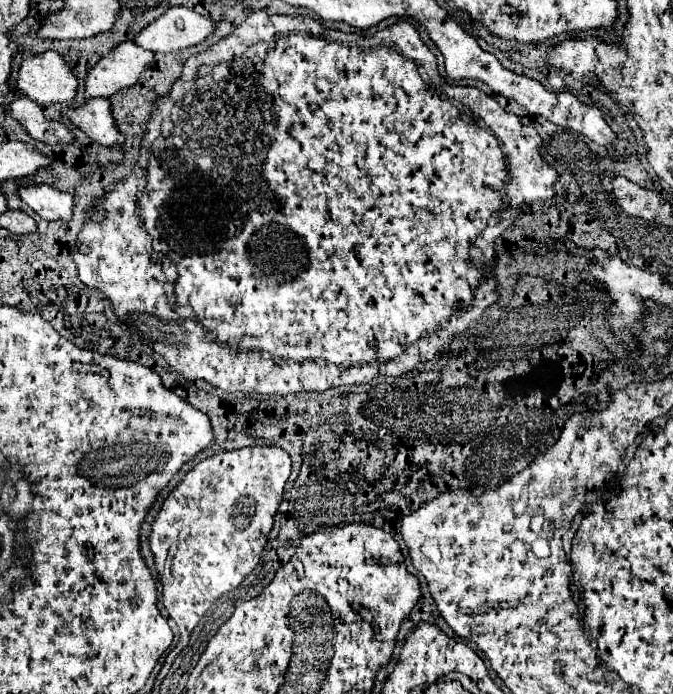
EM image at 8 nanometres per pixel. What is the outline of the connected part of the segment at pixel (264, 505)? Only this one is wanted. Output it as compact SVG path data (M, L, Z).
M248 446L230 452L220 452L212 458L196 464L166 498L160 514L154 520L150 534L150 548L154 552L156 568L164 588L162 602L170 616L178 624L180 642L168 654L166 664L188 644L188 638L196 624L202 620L206 610L226 592L240 586L240 582L258 566L260 554L266 546L268 534L274 526L274 514L282 502L284 484L290 476L292 460L280 446Z

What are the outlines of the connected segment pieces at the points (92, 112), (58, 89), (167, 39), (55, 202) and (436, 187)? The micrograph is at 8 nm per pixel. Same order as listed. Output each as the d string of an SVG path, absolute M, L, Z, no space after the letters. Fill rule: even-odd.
M88 98L80 108L64 110L62 116L102 146L120 146L124 142L124 136L116 128L110 102L106 98Z
M54 50L26 56L18 70L18 92L38 104L74 98L76 84L70 66Z
M174 6L138 32L134 42L150 52L178 52L200 44L212 32L212 20L184 6Z
M50 184L18 186L20 200L32 208L44 220L70 220L72 218L72 194L60 192Z
M254 12L234 30L232 36L220 38L206 52L190 56L184 64L186 72L182 72L182 96L178 96L178 100L174 102L172 106L174 112L170 110L170 116L162 120L162 136L150 146L146 188L144 188L144 198L140 198L142 220L146 220L144 224L148 232L140 220L140 208L138 208L138 196L136 196L140 190L138 180L144 180L144 174L142 170L138 172L136 168L128 178L114 184L114 190L94 200L94 208L104 212L104 218L94 220L92 212L88 212L84 228L78 234L78 242L84 250L74 252L72 260L78 268L80 280L88 288L98 288L110 300L120 320L128 322L130 328L136 328L138 332L146 334L146 338L150 338L148 340L150 348L162 354L174 372L178 372L180 376L188 380L206 380L208 384L212 384L214 388L222 392L230 392L230 394L258 392L258 394L278 394L278 396L286 396L286 394L300 392L300 390L322 392L334 386L371 383L377 374L400 378L413 370L417 362L437 361L448 354L453 337L468 329L470 323L473 322L473 314L467 314L467 311L470 308L479 308L475 305L470 306L474 302L474 290L482 282L482 270L474 270L474 264L470 258L470 246L474 244L476 236L480 236L486 230L492 214L502 210L504 192L509 198L509 204L518 207L536 202L536 200L550 200L556 196L554 184L558 180L558 174L554 168L548 166L548 162L540 154L540 148L544 142L540 134L532 126L524 126L516 114L502 110L492 96L484 94L478 88L448 84L436 70L436 56L422 42L418 30L412 24L396 22L380 32L382 44L392 42L396 50L392 46L362 50L358 46L342 46L332 40L326 42L324 38L320 38L321 31L322 26L317 20L308 16L293 17ZM302 22L310 22L314 36L312 34L289 34L294 33ZM280 32L283 32L284 38L275 40ZM414 62L420 66L426 80L434 84L434 88L438 88L444 96L456 100L456 104L468 108L470 114L478 118L494 134L486 132L476 120L470 120L470 116L460 112L452 102L444 100L430 84L426 84ZM153 238L156 240L154 250L160 254L162 268L158 268L158 256L154 254L152 247ZM170 282L174 284L176 304L192 306L194 318L204 328L190 316L190 312L186 312L186 308L178 308L174 304L174 296L170 296L170 290L172 290ZM254 352L268 352L272 358L278 358L278 360L258 356ZM282 360L294 360L294 362L324 360L326 364L294 364L294 362L288 364Z

